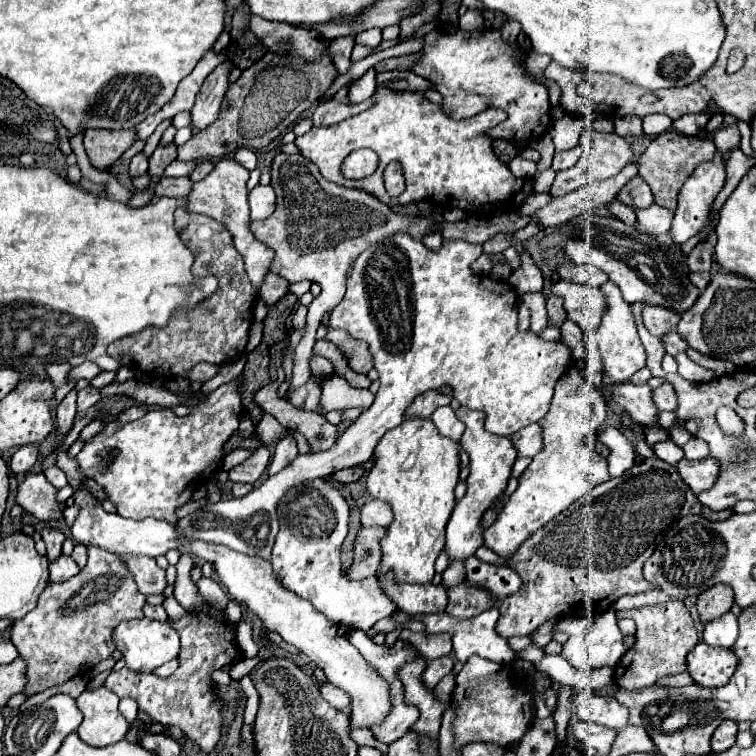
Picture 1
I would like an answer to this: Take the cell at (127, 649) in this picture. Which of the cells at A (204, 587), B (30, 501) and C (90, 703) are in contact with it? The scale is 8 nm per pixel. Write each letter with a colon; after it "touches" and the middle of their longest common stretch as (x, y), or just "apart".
A: apart
B: apart
C: apart

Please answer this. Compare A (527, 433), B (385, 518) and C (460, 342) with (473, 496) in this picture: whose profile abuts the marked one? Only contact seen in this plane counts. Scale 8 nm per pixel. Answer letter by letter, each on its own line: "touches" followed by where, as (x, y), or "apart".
A: touches (513, 446)
B: apart
C: touches (484, 421)

